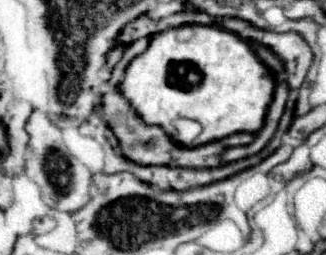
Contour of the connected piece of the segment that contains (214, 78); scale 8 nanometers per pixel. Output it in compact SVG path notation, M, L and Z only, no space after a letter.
M183 25L163 33L155 33L151 37L151 45L145 53L135 57L125 71L125 79L121 83L121 93L131 103L131 107L139 113L139 117L147 125L163 127L171 137L177 135L173 121L175 119L193 119L203 127L201 145L219 141L233 133L255 133L263 127L269 103L273 99L275 81L265 63L253 53L247 41L235 37L235 33L219 27L219 25Z

